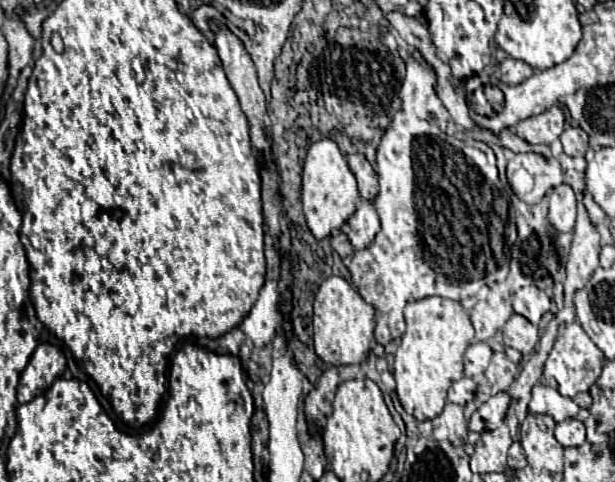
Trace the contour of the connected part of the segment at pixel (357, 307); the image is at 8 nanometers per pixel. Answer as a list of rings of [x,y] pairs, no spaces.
[[[329,276],[315,296],[313,340],[317,356],[333,366],[363,364],[371,352],[375,334],[375,308],[367,304],[359,292],[339,276]]]

